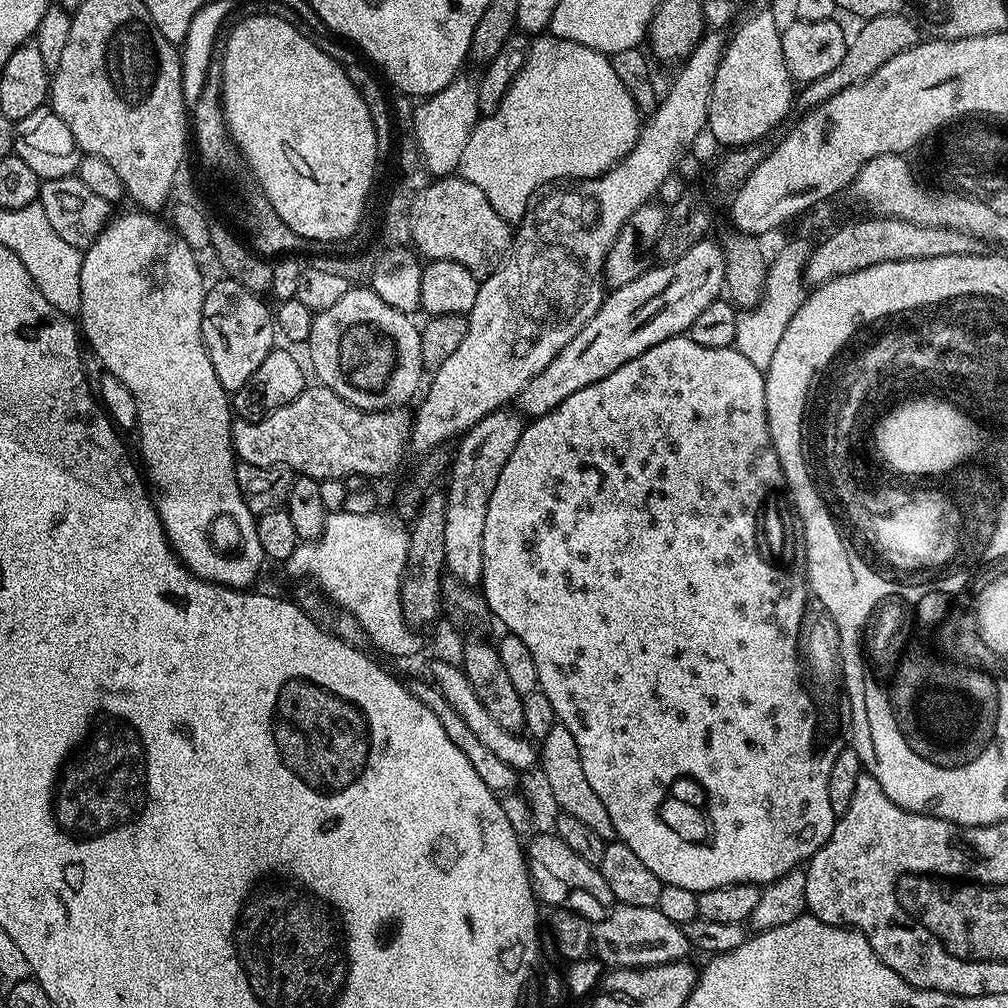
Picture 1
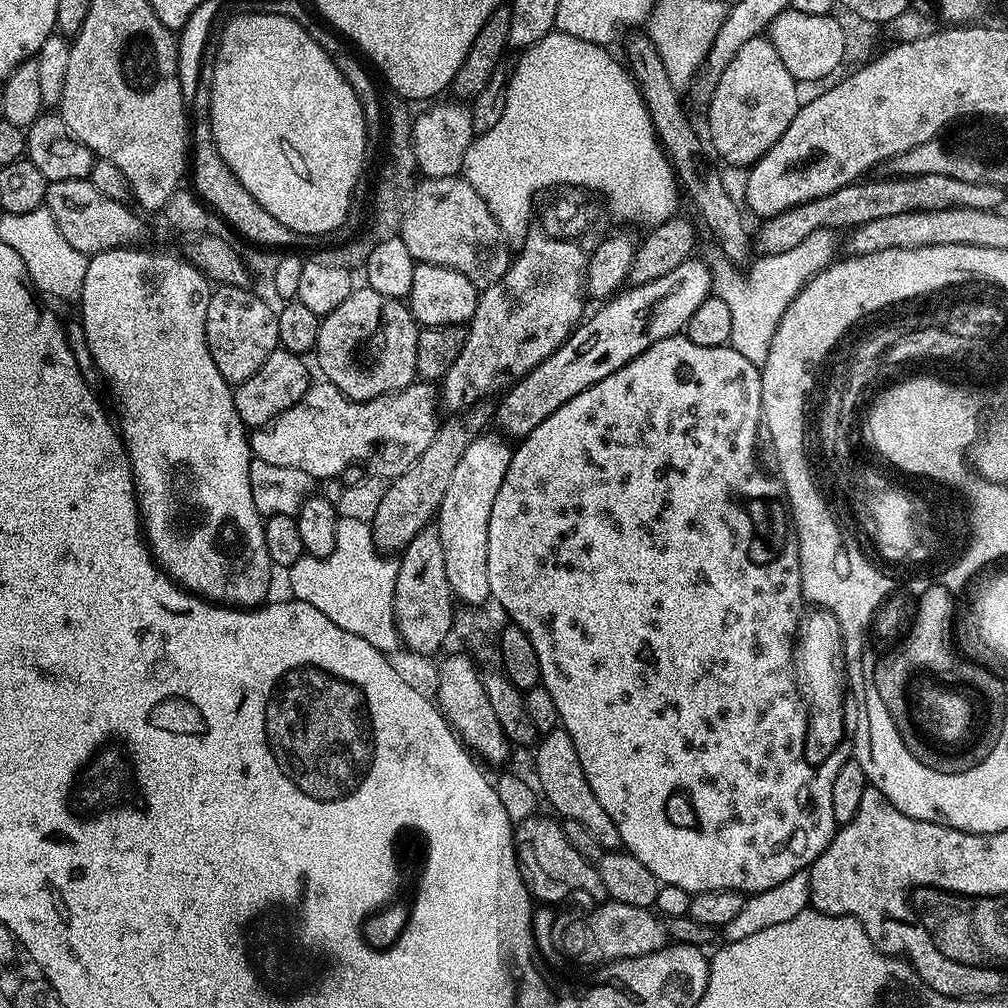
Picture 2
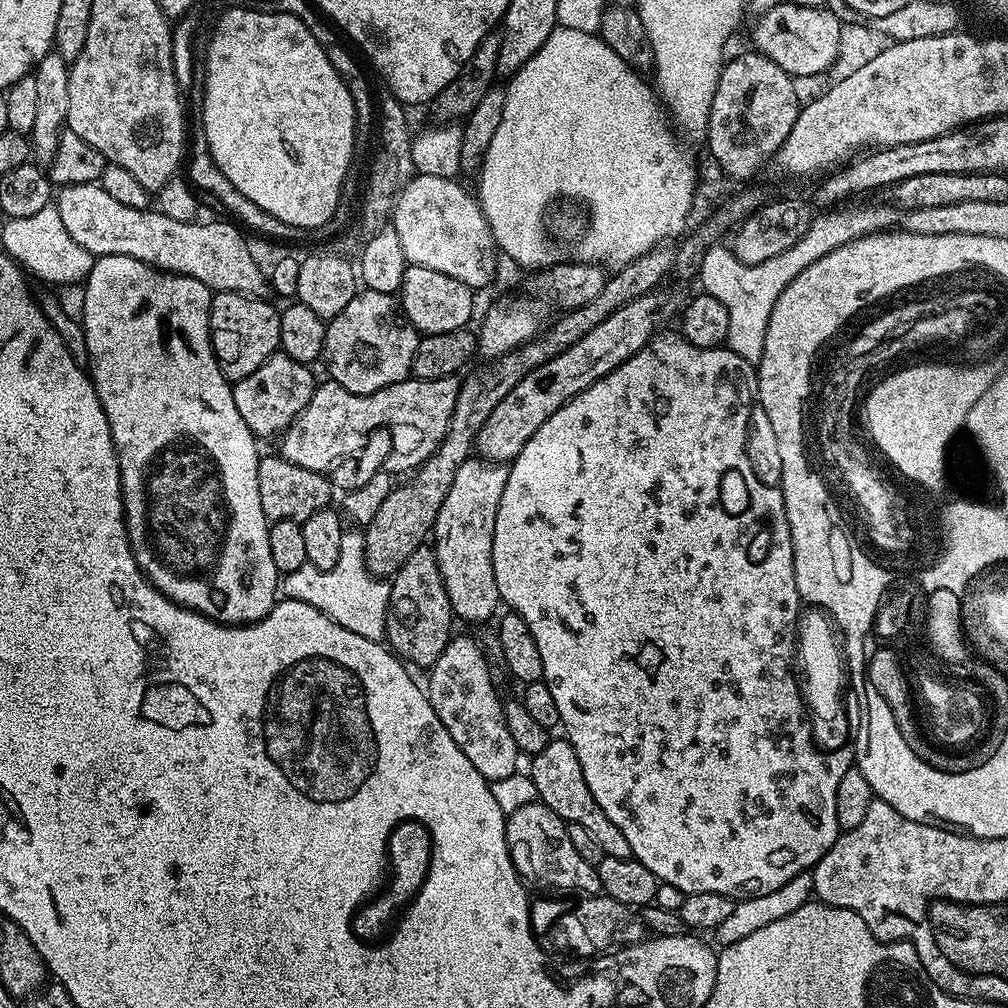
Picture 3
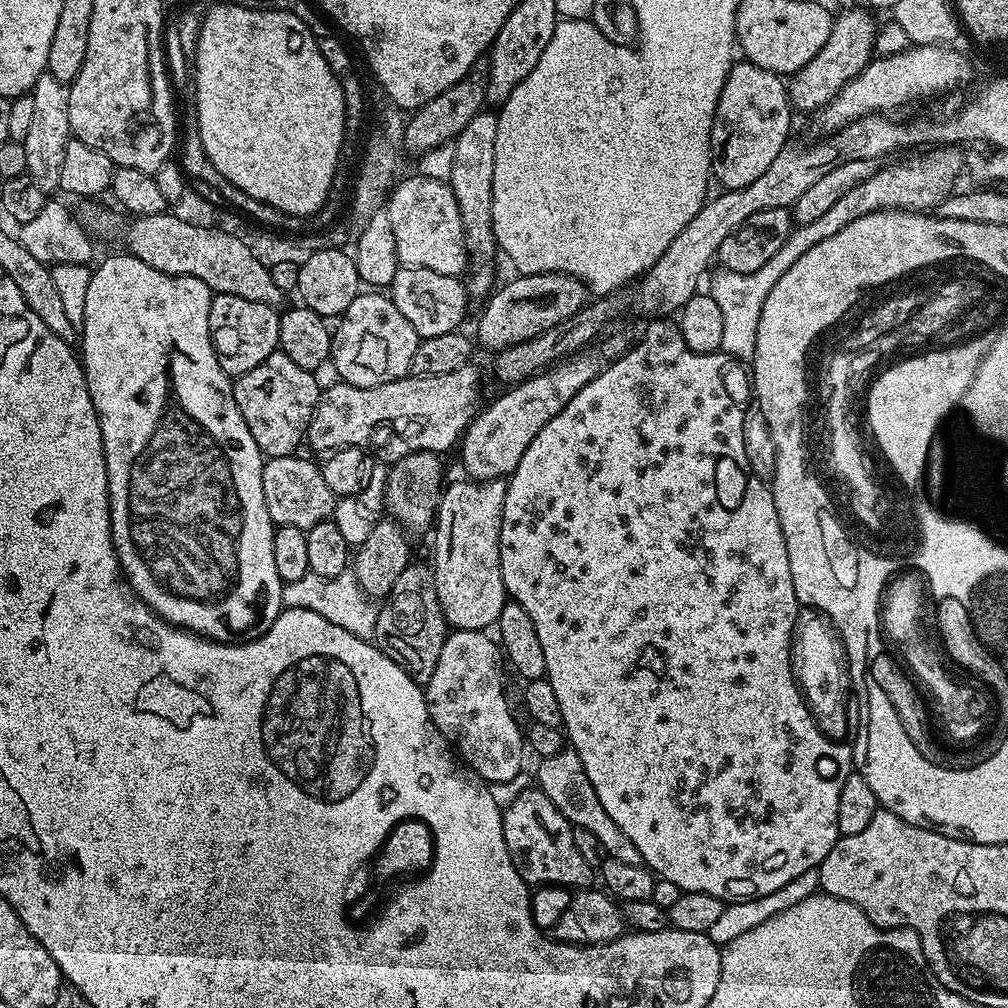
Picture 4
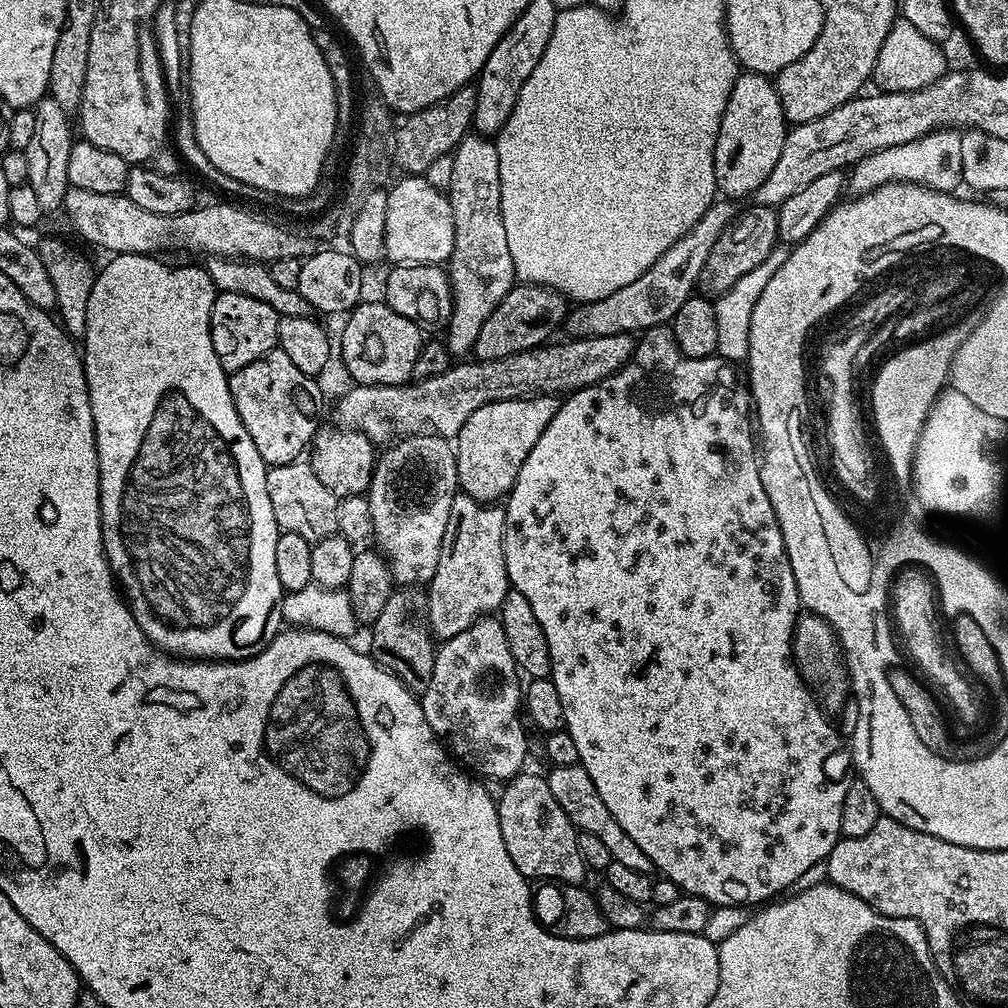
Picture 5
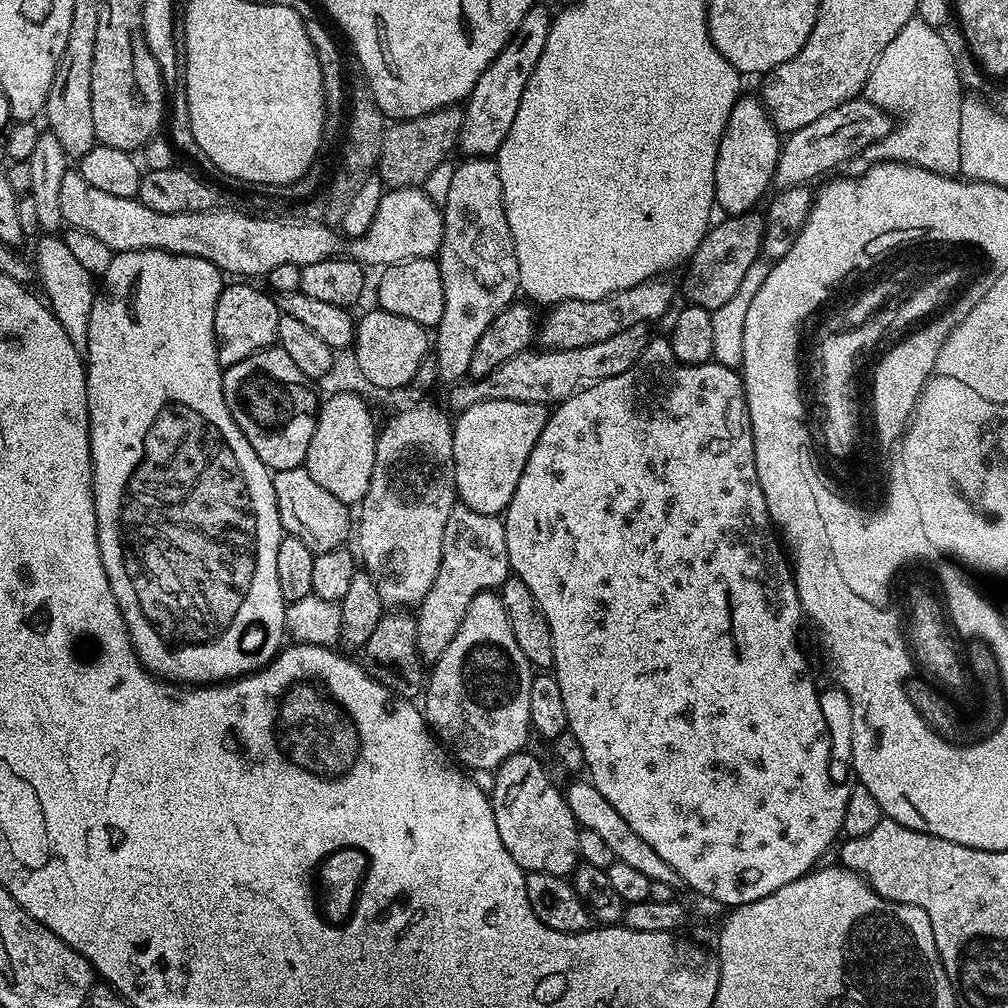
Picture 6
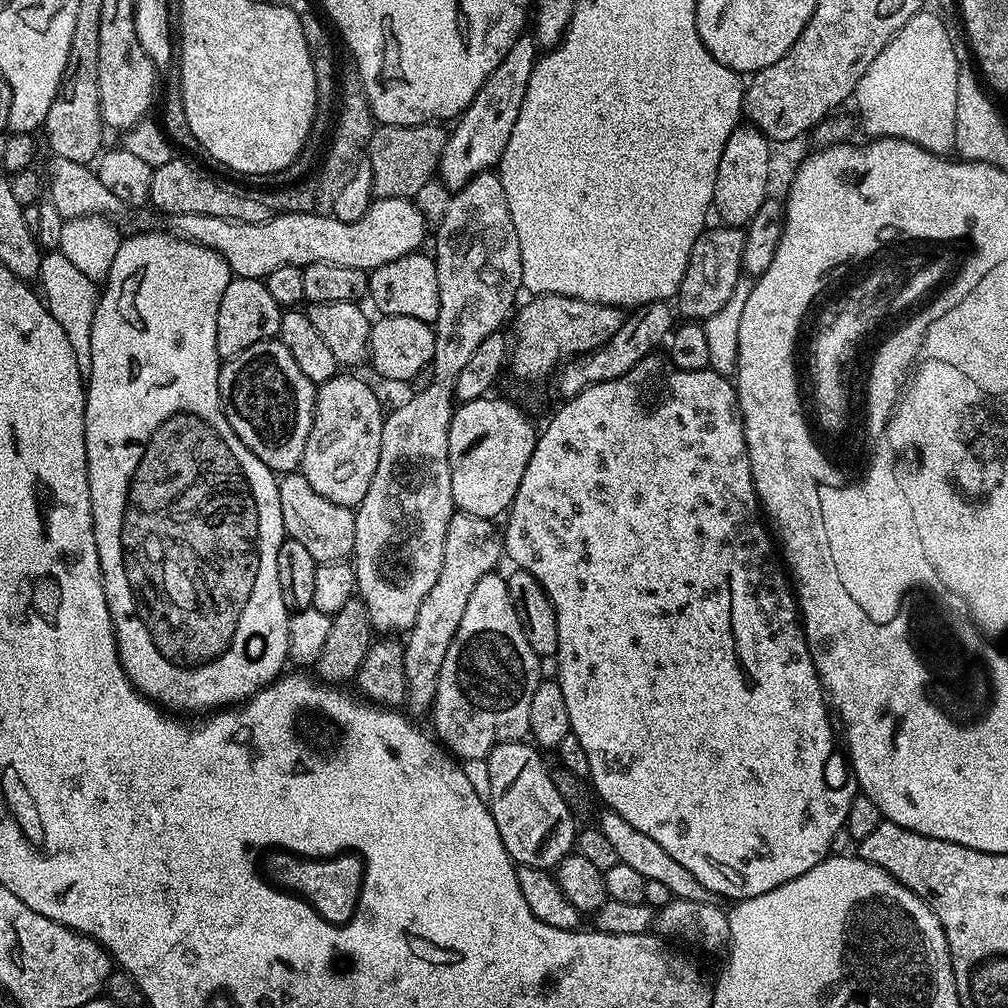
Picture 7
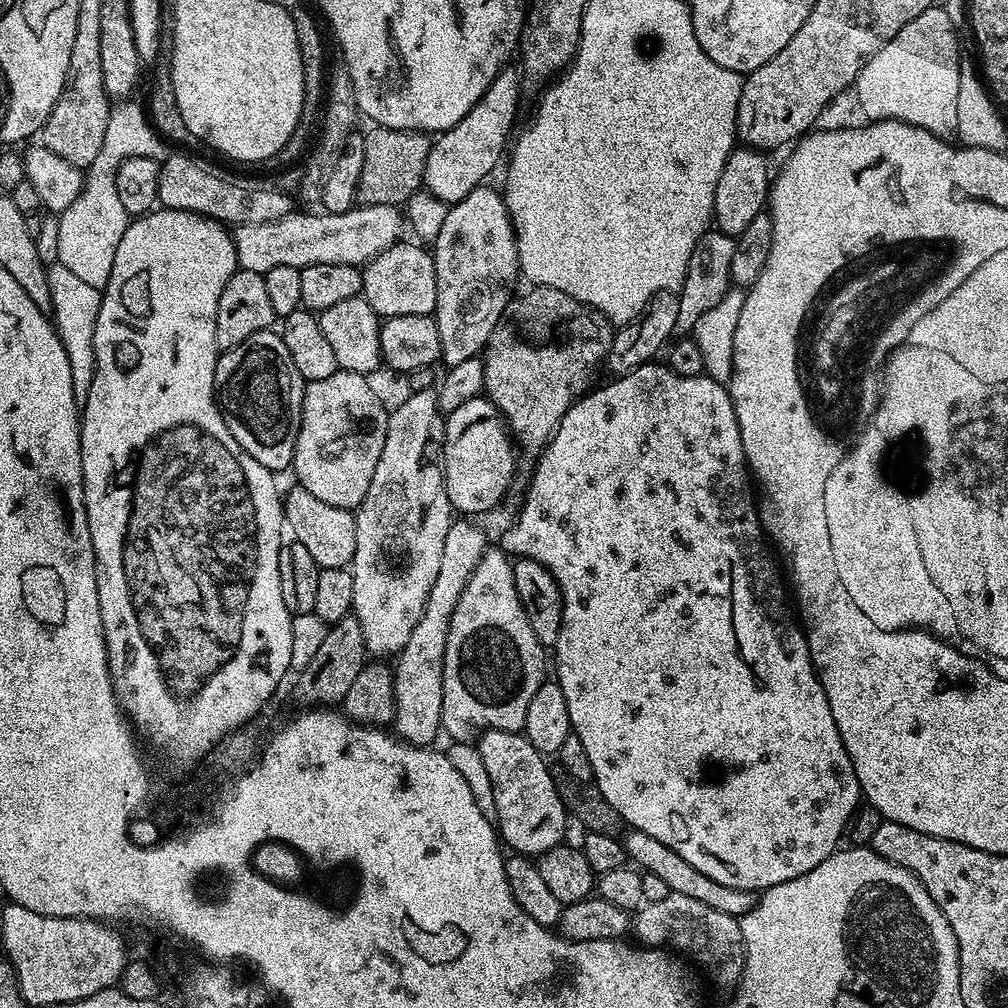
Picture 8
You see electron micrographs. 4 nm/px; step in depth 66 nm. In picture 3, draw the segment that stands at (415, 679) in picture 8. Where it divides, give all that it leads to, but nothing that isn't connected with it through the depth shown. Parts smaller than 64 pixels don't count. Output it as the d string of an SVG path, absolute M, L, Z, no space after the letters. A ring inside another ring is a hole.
M483 458L462 462L458 474L454 474L454 486L450 486L442 510L438 510L434 529L438 570L450 598L453 617L461 616L472 624L495 617L496 607L502 604L498 582L494 582L494 522L498 518L502 490L506 490L508 469L507 463Z

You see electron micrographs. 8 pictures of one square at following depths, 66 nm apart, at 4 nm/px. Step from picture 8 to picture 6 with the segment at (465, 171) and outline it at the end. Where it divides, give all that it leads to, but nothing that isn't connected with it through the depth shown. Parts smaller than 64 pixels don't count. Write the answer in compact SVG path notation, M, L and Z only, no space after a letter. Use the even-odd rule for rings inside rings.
M536 3L526 18L522 18L518 30L514 30L510 42L506 42L498 58L482 70L482 78L478 78L464 108L458 148L461 153L464 151L465 157L495 157L502 142L506 142L506 134L510 134L510 125L514 123L514 114L518 114L518 102L522 102L522 90L526 90L526 82L530 82L530 74L534 74L538 58L542 58L542 50L546 50L546 38L552 29L553 19L553 13L548 13L543 3Z

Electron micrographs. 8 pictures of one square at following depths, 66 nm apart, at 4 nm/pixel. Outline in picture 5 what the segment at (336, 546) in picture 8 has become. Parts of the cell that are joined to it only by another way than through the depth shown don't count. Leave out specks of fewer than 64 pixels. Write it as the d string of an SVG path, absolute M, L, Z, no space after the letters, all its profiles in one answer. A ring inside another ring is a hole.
M311 463L274 464L266 474L266 490L270 490L270 506L281 532L302 534L310 541L337 535L340 524L341 501L314 474Z

